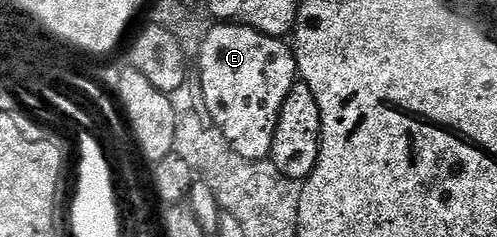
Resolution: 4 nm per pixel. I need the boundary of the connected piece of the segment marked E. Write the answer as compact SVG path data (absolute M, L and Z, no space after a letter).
M218 22L213 26L215 28L211 27L203 38L203 45L196 59L196 75L204 88L200 100L204 105L205 115L209 123L217 126L220 134L228 138L232 150L236 150L240 158L267 159L272 150L272 138L276 134L276 122L284 106L284 98L288 98L292 86L300 80L294 49L285 39L269 36L246 24Z

